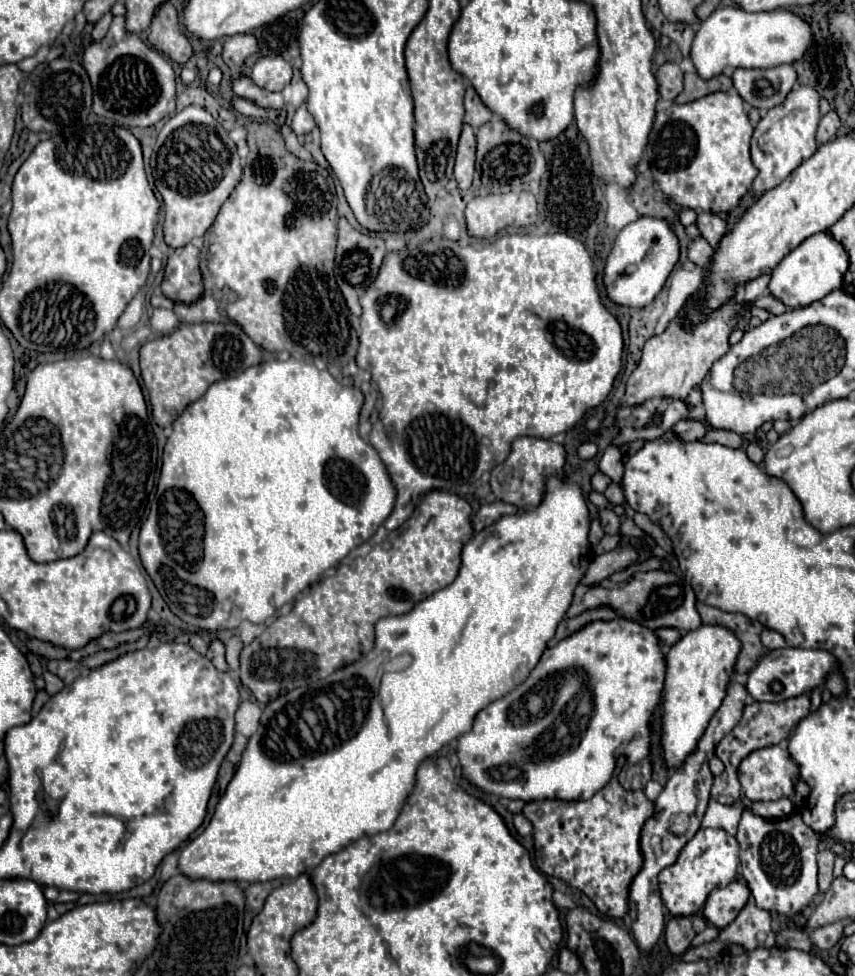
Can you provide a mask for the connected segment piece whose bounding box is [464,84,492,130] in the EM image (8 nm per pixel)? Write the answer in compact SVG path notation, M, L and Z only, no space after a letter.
M468 84L466 88L466 100L464 100L464 108L466 108L466 116L464 116L464 122L470 124L474 130L482 124L486 124L486 120L490 120L492 112L482 104L480 96L476 94L476 90Z

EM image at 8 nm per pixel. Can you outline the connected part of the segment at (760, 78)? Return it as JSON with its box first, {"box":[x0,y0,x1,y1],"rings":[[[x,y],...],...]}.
{"box":[732,64,796,112],"rings":[[[788,64],[758,70],[758,68],[736,68],[732,74],[734,88],[754,108],[766,112],[788,96],[796,84],[796,70]]]}

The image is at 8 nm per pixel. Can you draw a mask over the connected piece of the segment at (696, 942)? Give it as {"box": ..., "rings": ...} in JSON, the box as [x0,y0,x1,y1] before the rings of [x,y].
{"box":[692,926,718,946],"rings":[[[706,926],[706,930],[702,930],[700,934],[696,934],[696,938],[692,940],[692,946],[700,946],[700,944],[704,944],[704,942],[712,942],[712,940],[716,940],[718,938],[718,930],[714,928],[714,926]]]}

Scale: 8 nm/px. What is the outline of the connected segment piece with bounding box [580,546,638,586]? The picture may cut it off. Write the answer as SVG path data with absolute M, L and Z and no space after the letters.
M632 546L628 548L618 548L618 550L612 550L612 552L604 552L604 554L598 554L594 556L594 560L588 564L588 570L584 572L582 576L582 584L598 584L602 582L604 578L608 578L612 572L618 572L620 568L632 564L636 560L636 550Z

